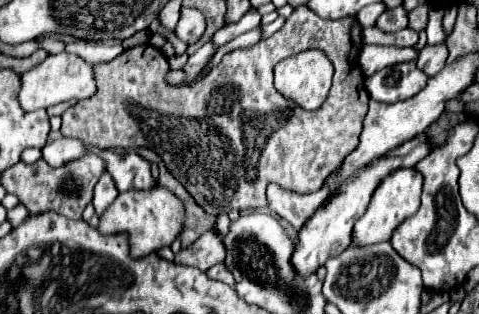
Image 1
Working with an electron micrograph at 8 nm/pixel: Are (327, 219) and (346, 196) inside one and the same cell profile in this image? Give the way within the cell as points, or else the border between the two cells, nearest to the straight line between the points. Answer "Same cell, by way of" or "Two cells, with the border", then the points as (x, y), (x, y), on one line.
Same cell, by way of (338, 208)

